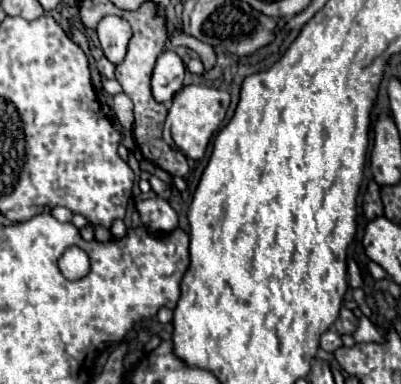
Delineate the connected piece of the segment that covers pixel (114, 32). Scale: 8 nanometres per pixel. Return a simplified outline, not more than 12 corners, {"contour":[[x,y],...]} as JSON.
{"contour":[[105,16],[97,36],[105,58],[121,64],[131,26],[119,16]]}

